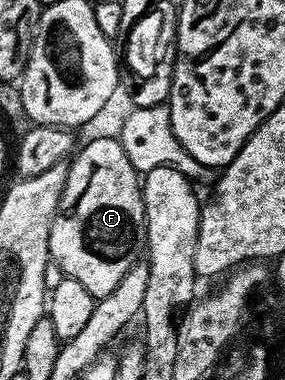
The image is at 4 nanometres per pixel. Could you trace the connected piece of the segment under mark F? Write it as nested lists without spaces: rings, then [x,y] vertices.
[[[119,138],[92,139],[79,151],[80,148],[75,152],[68,169],[66,189],[50,229],[48,253],[51,262],[57,263],[67,278],[78,281],[78,285],[83,285],[97,300],[111,293],[114,285],[122,281],[126,269],[130,269],[130,265],[141,258],[142,244],[146,239],[144,202],[140,196],[142,183],[138,172],[130,165],[130,157],[126,157]]]

